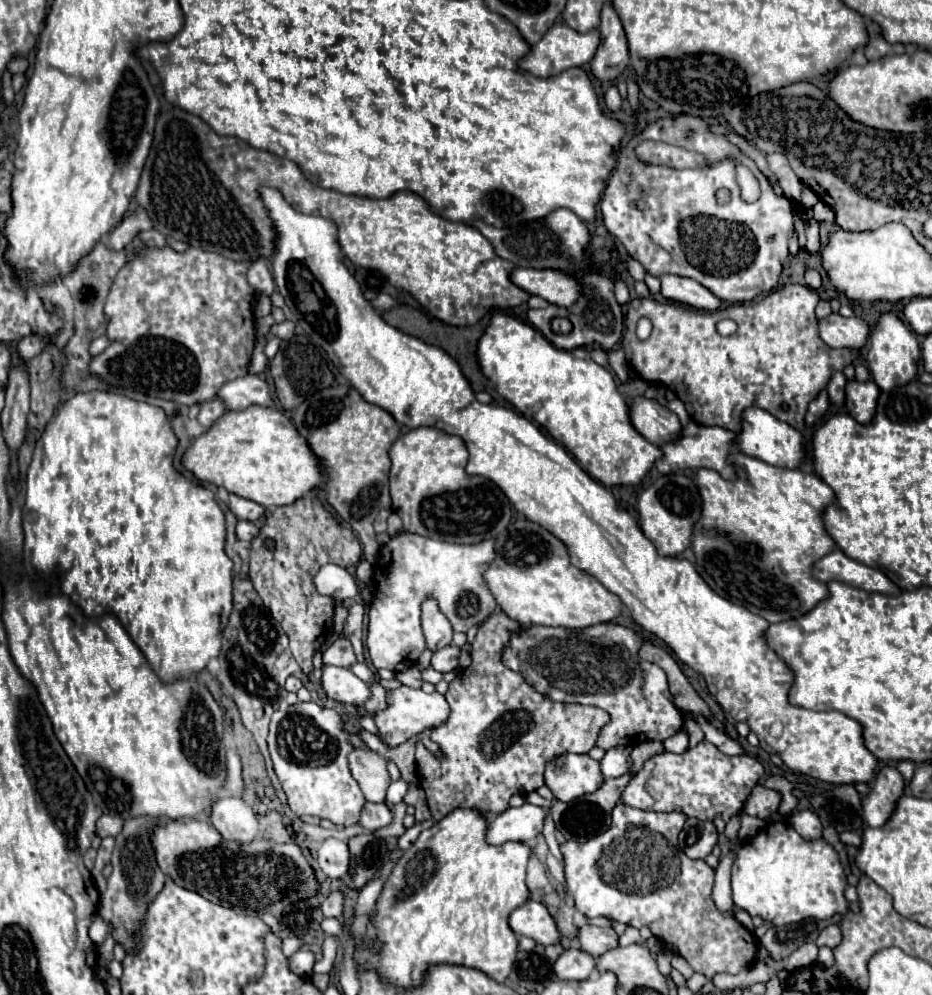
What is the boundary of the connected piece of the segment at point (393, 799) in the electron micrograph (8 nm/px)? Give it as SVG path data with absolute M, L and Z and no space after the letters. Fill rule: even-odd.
M393 782L393 784L389 786L389 792L387 792L387 804L389 804L389 806L391 806L391 804L399 804L399 802L403 800L405 792L407 792L407 784L405 784L405 782Z

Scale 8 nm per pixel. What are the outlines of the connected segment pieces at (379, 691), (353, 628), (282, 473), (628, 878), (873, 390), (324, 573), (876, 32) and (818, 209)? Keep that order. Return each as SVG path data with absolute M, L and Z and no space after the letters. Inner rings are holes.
M371 682L369 688L371 688L371 698L365 702L365 710L369 714L375 714L377 710L385 708L385 688L377 682Z
M355 604L349 608L349 616L345 622L345 636L351 640L355 654L357 654L357 662L365 664L365 656L363 656L363 604Z
M249 406L239 412L225 412L219 420L215 420L215 424L207 432L203 432L191 442L191 446L181 456L181 464L197 480L223 486L227 488L227 492L253 500L265 508L293 504L305 492L313 490L319 482L323 482L319 462L309 450L305 438L301 438L293 422L285 418L283 412L279 412L277 408L269 408L269 406Z
M617 802L609 830L587 842L567 840L559 846L565 860L565 890L573 898L575 908L587 918L607 916L635 928L649 926L653 936L667 946L673 944L677 954L683 956L695 972L701 972L707 978L713 978L715 972L737 974L753 964L757 956L757 940L735 918L723 916L713 904L713 868L709 868L703 860L687 858L677 848L677 834L681 832L685 820L687 816L681 812L643 812Z
M849 380L845 388L845 408L857 422L869 422L873 418L873 406L877 404L877 394L879 386L873 380L859 382L859 380Z
M325 564L313 576L313 584L319 594L333 598L335 602L343 602L357 594L357 580L345 568L337 564Z
M872 21L867 22L866 30L869 36L869 41L867 46L865 46L865 58L867 60L883 58L887 54L903 54L905 52L903 44L889 44L889 42L885 42L882 30L876 23Z
M819 200L812 210L813 217L818 222L830 222L835 220L835 213L830 206L825 204L822 200Z

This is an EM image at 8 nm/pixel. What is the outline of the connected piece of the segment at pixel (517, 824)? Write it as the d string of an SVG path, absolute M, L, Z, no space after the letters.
M523 804L521 808L507 808L495 816L485 834L487 844L505 844L505 842L531 842L543 830L543 818L547 816L545 808Z

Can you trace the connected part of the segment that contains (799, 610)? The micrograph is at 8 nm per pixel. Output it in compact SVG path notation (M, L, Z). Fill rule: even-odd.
M733 450L733 468L735 468L735 474L737 474L735 480L725 480L715 470L695 470L695 482L697 482L697 488L699 488L699 494L701 494L701 518L693 526L693 544L691 544L693 552L695 552L695 570L707 582L707 586L711 590L715 590L719 596L723 596L725 600L729 600L733 604L739 604L739 606L747 608L749 612L765 618L767 622L781 622L781 620L789 620L789 618L799 618L801 614L807 614L817 602L827 598L827 594L829 594L827 584L813 580L811 566L813 566L815 560L823 558L825 554L829 554L831 550L837 548L833 538L827 534L827 530L823 526L823 520L821 520L821 514L823 514L825 506L829 502L833 502L833 490L815 474L803 474L799 470L771 466L771 464L767 464L763 460L745 456L739 450Z

